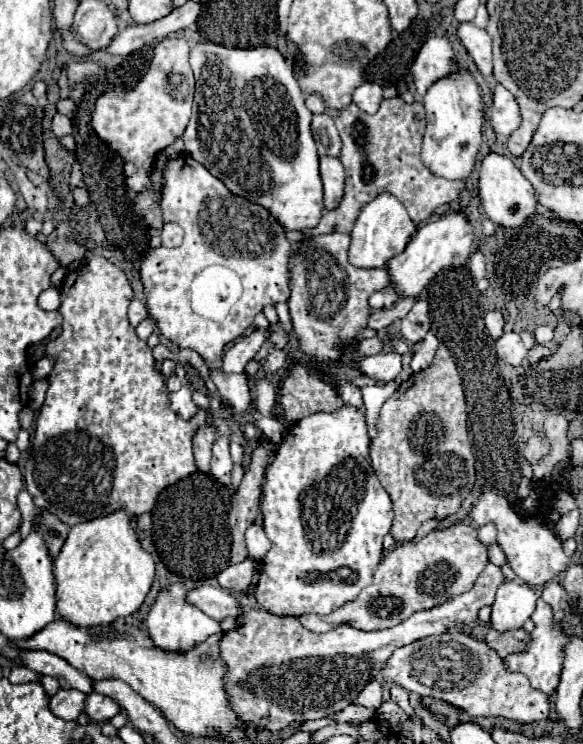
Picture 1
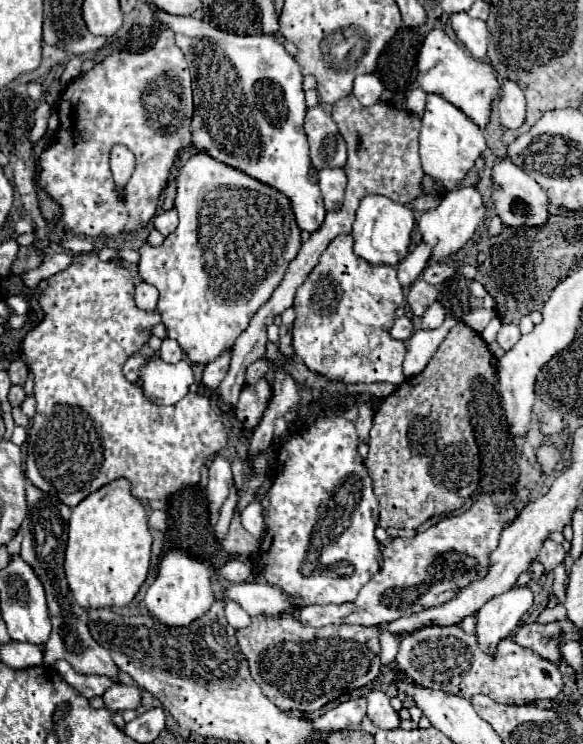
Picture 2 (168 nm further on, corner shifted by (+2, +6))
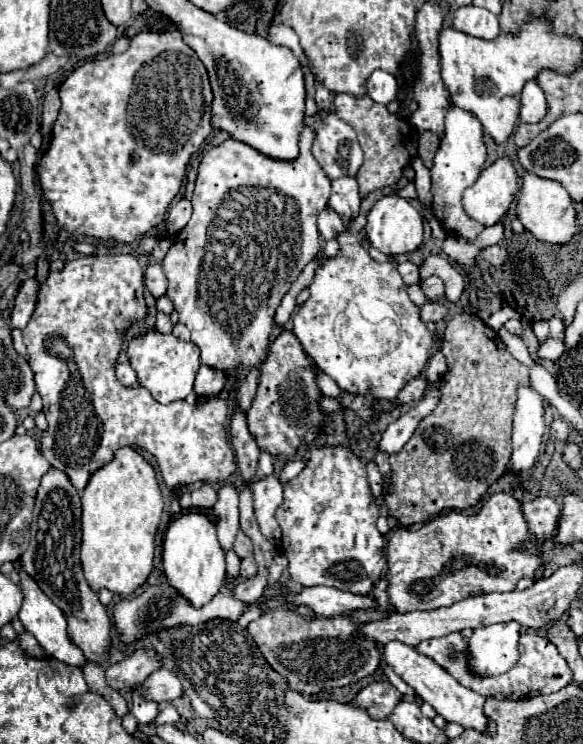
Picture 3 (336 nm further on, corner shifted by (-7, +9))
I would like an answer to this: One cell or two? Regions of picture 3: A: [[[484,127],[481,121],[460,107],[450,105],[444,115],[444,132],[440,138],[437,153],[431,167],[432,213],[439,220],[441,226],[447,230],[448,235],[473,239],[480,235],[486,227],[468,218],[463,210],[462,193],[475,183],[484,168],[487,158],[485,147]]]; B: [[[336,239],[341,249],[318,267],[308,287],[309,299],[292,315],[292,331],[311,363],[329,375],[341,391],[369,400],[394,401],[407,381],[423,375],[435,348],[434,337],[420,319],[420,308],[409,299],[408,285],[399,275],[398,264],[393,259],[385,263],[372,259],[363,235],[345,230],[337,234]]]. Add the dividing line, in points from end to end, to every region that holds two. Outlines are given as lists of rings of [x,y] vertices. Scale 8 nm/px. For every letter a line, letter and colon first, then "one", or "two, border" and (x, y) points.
A: one
B: one

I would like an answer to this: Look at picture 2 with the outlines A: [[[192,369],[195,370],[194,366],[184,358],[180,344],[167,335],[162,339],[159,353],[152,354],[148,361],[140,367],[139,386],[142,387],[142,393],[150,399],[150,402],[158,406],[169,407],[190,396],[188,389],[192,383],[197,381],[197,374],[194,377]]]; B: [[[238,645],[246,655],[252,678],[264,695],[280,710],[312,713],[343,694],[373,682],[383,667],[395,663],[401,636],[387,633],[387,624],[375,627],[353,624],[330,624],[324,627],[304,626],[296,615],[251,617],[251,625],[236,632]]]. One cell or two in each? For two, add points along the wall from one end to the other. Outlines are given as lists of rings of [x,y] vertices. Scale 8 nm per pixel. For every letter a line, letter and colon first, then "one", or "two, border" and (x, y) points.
A: two, border (159, 353), (163, 359), (170, 363), (183, 358)
B: two, border (375, 626), (379, 640), (379, 658), (382, 667)

